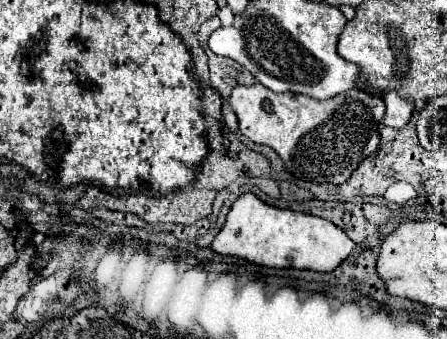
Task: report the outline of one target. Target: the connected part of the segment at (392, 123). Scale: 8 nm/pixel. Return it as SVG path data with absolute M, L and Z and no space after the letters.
M395 91L385 93L383 101L385 101L385 107L387 107L387 111L385 111L385 119L383 119L383 125L393 127L393 129L403 129L403 127L409 123L409 119L411 119L413 103L401 99Z

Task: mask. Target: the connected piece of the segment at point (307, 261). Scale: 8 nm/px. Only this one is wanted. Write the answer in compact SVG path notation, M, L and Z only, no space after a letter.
M243 193L229 209L225 225L211 247L223 255L237 255L265 267L293 267L333 271L355 247L343 229L309 213L279 209L263 203L255 193Z

